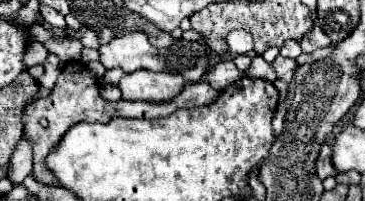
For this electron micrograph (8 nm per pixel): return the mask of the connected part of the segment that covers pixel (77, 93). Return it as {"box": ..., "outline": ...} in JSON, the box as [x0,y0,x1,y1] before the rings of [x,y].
{"box":[23,61,117,183],"outline":[[[79,61],[66,63],[61,69],[61,75],[51,89],[51,93],[43,99],[37,99],[25,107],[23,113],[23,125],[29,139],[33,139],[33,153],[35,153],[35,167],[33,177],[41,183],[53,183],[53,175],[49,175],[49,169],[45,167],[45,155],[57,145],[57,139],[75,123],[89,121],[89,123],[109,123],[117,115],[117,105],[103,99],[99,91],[99,81],[91,77],[85,64]]]}

